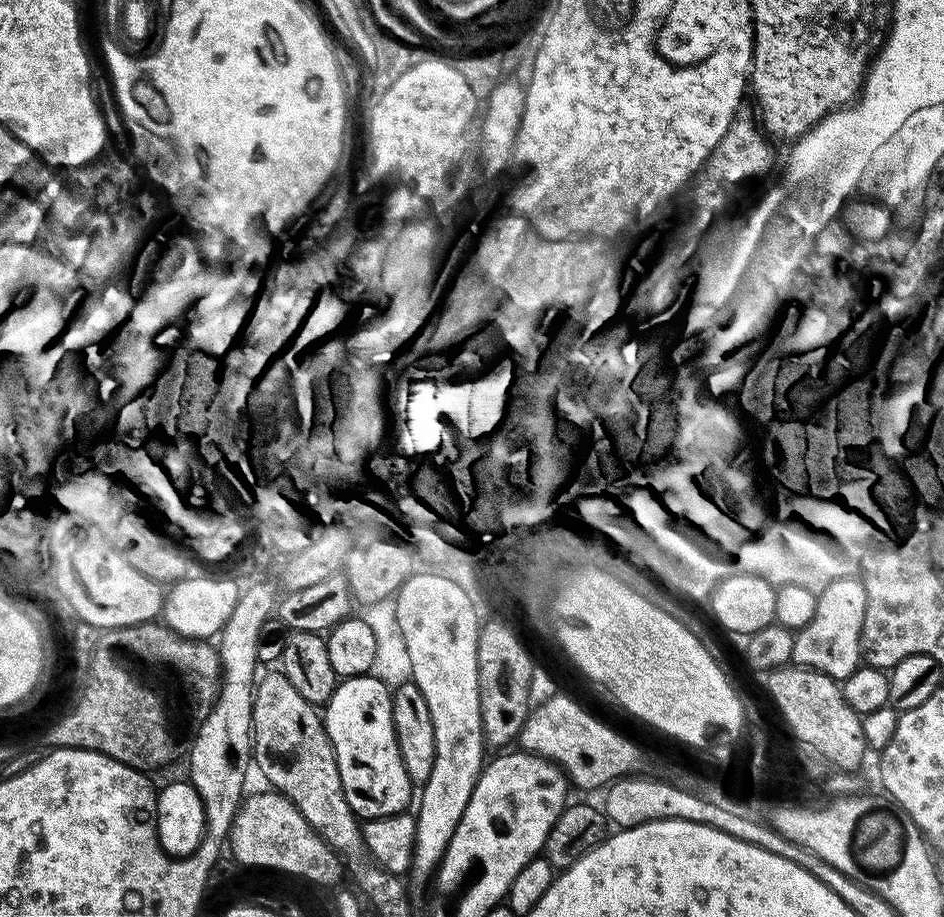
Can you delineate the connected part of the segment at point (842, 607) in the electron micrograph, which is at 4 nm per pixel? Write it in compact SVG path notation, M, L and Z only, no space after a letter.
M855 575L838 578L830 582L830 586L819 589L816 602L814 618L794 635L791 663L801 668L812 668L834 681L843 682L862 664L860 639L866 618L866 590L863 579Z

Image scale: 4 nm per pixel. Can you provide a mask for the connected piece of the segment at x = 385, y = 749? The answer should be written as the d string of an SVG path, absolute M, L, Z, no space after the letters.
M371 674L341 679L323 709L322 717L326 734L333 744L334 754L337 758L341 788L345 791L346 800L356 816L367 821L382 819L386 816L399 816L400 813L403 813L408 808L408 799L411 796L413 799L414 785L406 774L406 766L402 762L402 754L396 741L390 688Z

